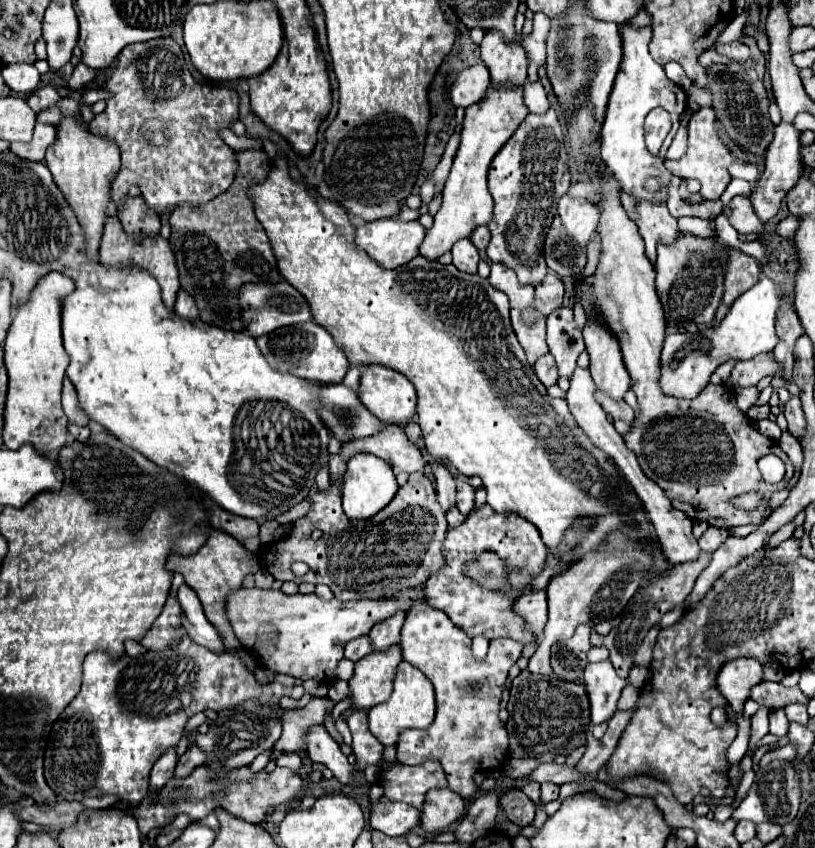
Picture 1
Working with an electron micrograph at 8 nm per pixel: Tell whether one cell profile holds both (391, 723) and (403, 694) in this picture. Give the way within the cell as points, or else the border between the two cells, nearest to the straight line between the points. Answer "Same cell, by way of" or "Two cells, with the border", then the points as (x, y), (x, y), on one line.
Same cell, by way of (396, 699)

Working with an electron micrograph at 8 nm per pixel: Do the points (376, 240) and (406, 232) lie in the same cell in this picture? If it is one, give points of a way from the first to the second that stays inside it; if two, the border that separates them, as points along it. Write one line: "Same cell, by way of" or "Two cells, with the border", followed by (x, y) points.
Same cell, by way of (380, 244)

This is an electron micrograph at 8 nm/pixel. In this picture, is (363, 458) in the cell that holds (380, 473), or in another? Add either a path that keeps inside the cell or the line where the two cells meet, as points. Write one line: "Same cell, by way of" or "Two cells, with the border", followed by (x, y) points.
Same cell, by way of (371, 467)

